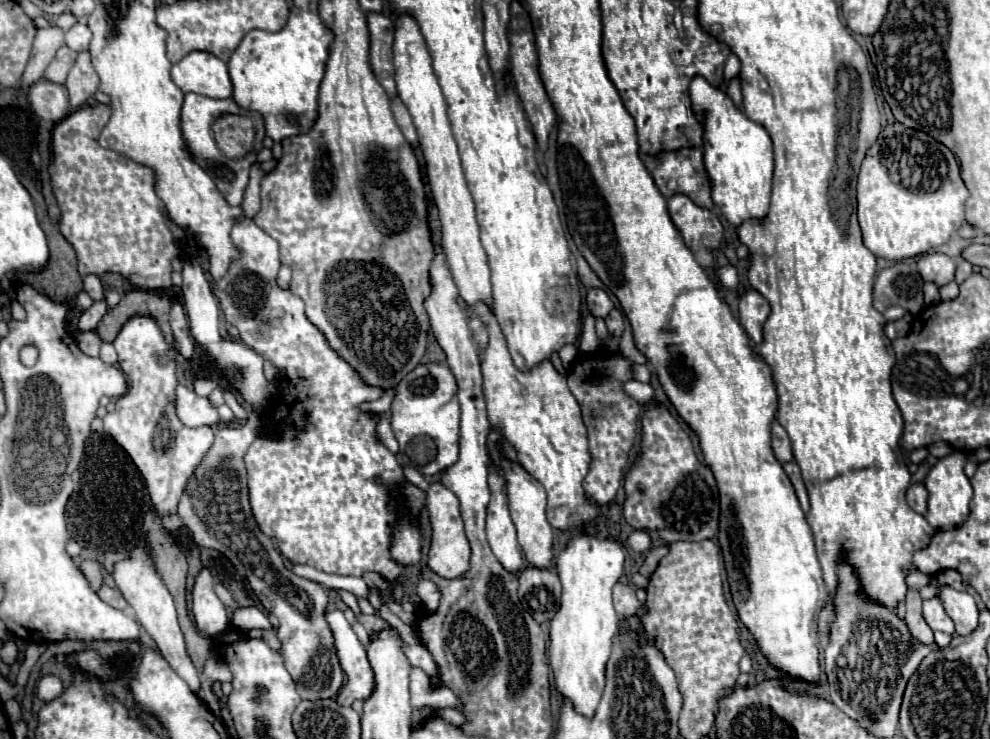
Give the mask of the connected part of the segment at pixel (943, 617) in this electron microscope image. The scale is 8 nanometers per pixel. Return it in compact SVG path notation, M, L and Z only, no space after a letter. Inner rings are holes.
M930 598L924 602L924 620L932 630L942 630L946 634L954 634L954 622L944 612L944 606L938 598Z

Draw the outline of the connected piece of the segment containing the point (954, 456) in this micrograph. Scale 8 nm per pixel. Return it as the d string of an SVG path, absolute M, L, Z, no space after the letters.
M952 452L952 454L944 456L942 460L938 460L938 464L930 470L930 474L924 480L924 486L928 490L928 512L926 512L926 520L936 530L958 528L968 518L968 514L970 514L968 504L972 500L972 486L970 486L970 480L966 478L966 474L964 474L966 460L968 460L966 454Z

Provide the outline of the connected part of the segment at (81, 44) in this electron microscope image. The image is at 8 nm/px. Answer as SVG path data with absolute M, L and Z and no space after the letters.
M76 22L68 32L66 32L66 46L74 52L88 50L90 44L90 28L84 22Z

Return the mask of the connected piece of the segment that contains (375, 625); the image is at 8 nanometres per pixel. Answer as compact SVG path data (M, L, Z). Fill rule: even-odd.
M360 614L360 616L358 616L358 620L360 620L360 623L369 632L377 632L385 627L390 626L390 624L386 620L382 619L380 616L376 614L372 615Z

